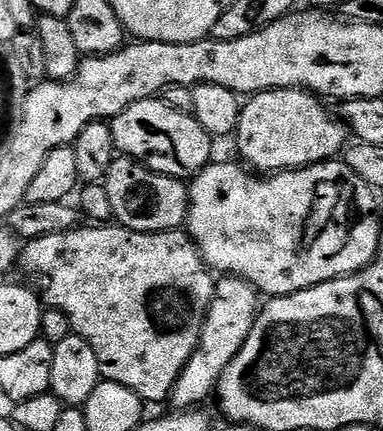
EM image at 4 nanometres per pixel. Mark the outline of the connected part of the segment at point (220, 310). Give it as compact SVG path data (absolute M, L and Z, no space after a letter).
M223 275L221 279L214 285L214 297L206 311L206 317L202 323L202 333L200 334L200 342L196 346L196 350L188 362L184 366L182 373L176 382L174 388L171 389L168 397L169 403L174 403L173 406L178 410L194 410L206 399L211 399L212 393L217 389L218 379L224 374L224 370L228 366L228 362L232 362L232 358L236 358L236 354L240 350L240 346L244 346L244 342L248 338L248 334L254 325L254 319L258 317L260 307L260 293L257 288L253 288L249 282L242 280L239 276Z

